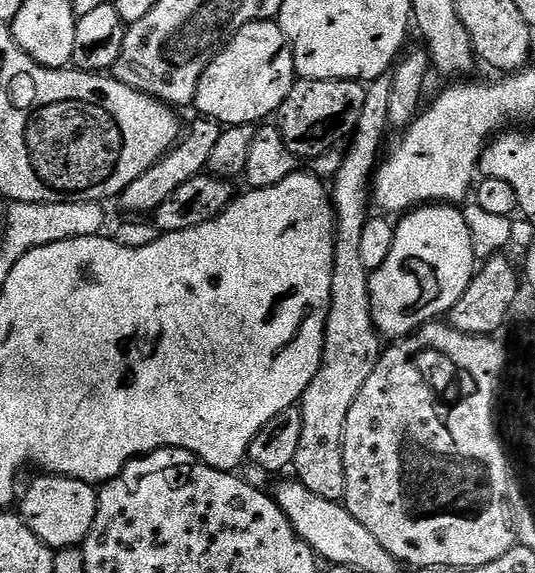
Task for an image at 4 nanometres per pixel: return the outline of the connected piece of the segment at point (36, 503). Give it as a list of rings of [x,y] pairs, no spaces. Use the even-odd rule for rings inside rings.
[[[44,472],[38,473],[36,475],[38,478],[34,480],[33,483],[30,484],[29,487],[24,487],[23,493],[19,498],[19,507],[21,506],[21,510],[19,509],[19,517],[22,522],[24,522],[27,528],[31,528],[31,532],[34,536],[42,542],[43,545],[49,547],[50,550],[56,552],[58,550],[62,550],[63,548],[71,548],[72,546],[80,547],[82,543],[84,543],[85,539],[88,538],[89,533],[91,532],[91,528],[93,526],[98,525],[98,506],[97,500],[99,497],[98,491],[94,489],[90,483],[80,482],[79,480],[75,480],[74,478],[64,478],[62,474],[47,474]]]

